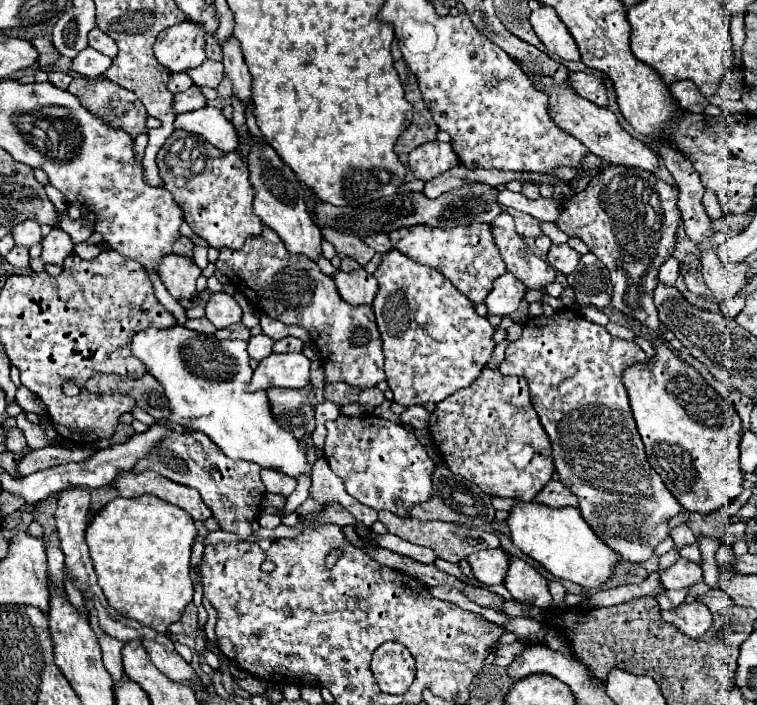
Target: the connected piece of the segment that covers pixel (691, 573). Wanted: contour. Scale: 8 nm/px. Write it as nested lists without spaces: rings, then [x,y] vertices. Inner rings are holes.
[[[678,558],[676,564],[672,564],[664,574],[662,574],[662,584],[668,590],[682,590],[690,588],[694,584],[702,582],[702,568],[700,564],[694,564],[686,558]]]

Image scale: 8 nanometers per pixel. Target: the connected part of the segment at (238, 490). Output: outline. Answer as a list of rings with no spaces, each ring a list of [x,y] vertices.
[[[172,432],[146,458],[136,462],[134,472],[144,470],[154,470],[172,482],[196,488],[204,504],[212,510],[212,516],[218,520],[220,530],[230,532],[242,540],[252,536],[252,522],[256,522],[262,514],[262,500],[266,490],[260,480],[260,466],[250,464],[248,460],[232,460],[224,456],[224,452],[220,452],[220,448],[216,448],[216,444],[212,444],[212,440],[202,432]]]

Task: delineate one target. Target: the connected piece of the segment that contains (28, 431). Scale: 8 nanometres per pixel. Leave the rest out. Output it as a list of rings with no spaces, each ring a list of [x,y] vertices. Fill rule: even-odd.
[[[24,412],[18,414],[16,420],[18,420],[18,428],[24,432],[24,436],[26,436],[30,448],[36,450],[36,448],[44,448],[44,446],[48,444],[48,442],[46,442],[46,436],[44,436],[44,430],[42,430],[38,424],[30,422]]]

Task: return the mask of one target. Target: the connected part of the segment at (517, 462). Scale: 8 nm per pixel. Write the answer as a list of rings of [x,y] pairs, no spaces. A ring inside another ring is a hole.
[[[484,368],[476,384],[458,390],[448,400],[436,404],[436,410],[430,414],[428,426],[436,448],[442,454],[444,464],[464,476],[466,480],[480,486],[486,494],[504,496],[504,498],[520,498],[520,500],[534,500],[534,496],[550,482],[554,474],[552,450],[548,434],[544,432],[540,418],[530,402],[530,388],[528,382],[520,376],[504,376],[500,370]]]

